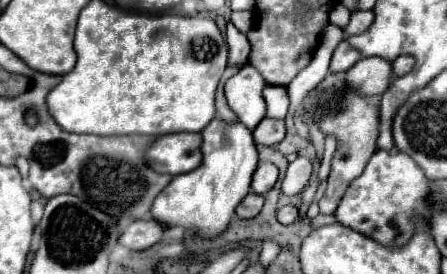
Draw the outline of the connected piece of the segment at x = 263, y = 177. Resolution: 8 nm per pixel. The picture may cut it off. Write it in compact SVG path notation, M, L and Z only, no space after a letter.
M261 163L261 165L257 167L257 171L253 173L251 191L253 191L253 193L257 193L257 195L267 193L267 191L275 185L277 175L279 175L277 167L271 167L271 163Z

